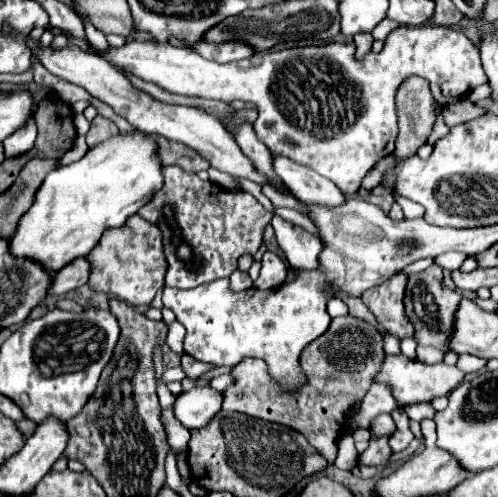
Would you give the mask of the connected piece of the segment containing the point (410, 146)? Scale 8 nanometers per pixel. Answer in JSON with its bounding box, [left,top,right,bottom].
[381,76,439,188]

